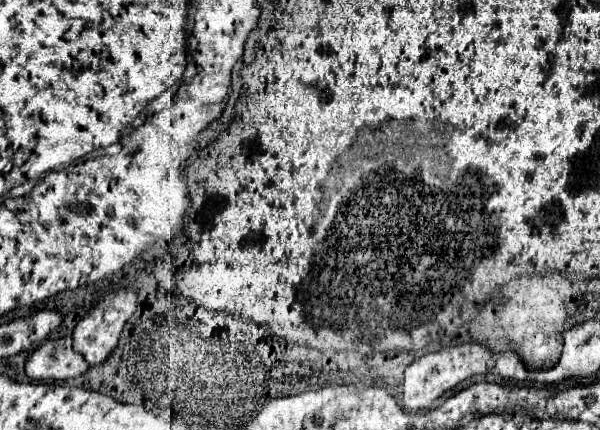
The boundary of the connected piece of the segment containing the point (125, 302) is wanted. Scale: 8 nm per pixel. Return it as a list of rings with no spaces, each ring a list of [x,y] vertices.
[[[120,288],[116,292],[108,292],[76,324],[74,334],[72,334],[72,338],[74,338],[74,350],[80,352],[90,366],[96,366],[96,364],[104,362],[110,356],[110,352],[116,348],[118,338],[120,338],[120,332],[122,332],[126,320],[136,312],[136,302],[138,302],[138,290],[134,290],[134,288]]]

